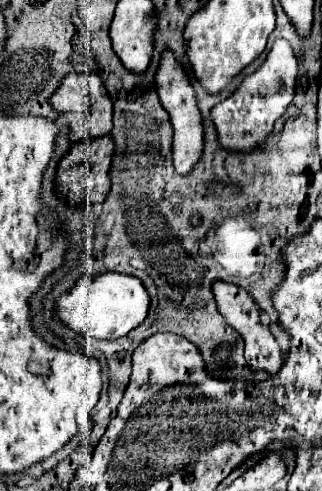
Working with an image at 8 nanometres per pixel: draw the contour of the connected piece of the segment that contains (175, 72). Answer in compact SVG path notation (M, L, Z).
M162 52L158 70L154 74L154 82L156 82L156 92L160 98L160 104L170 114L170 120L174 126L174 144L172 144L174 170L178 174L188 174L192 170L192 166L200 160L200 154L202 154L202 124L200 124L200 112L196 108L194 90L186 78L184 68L180 66L180 62L174 58L172 52Z

